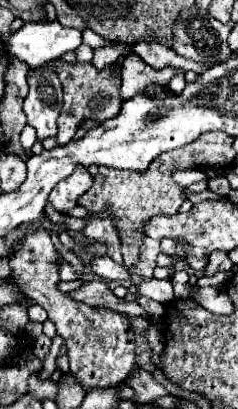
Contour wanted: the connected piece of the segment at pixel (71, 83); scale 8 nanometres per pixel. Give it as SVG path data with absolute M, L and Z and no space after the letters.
M61 59L53 61L53 71L59 75L63 85L63 111L57 117L57 145L67 145L81 121L95 119L97 123L115 117L121 111L121 97L119 97L119 77L113 73L113 65L97 71L91 63L63 63Z

